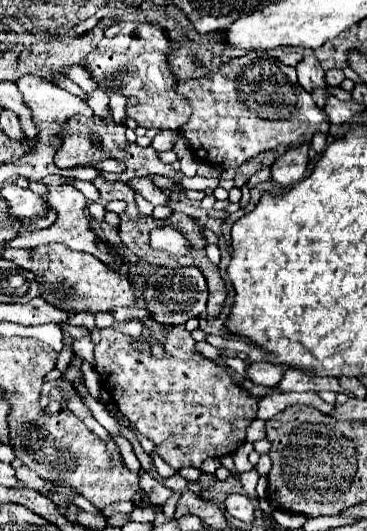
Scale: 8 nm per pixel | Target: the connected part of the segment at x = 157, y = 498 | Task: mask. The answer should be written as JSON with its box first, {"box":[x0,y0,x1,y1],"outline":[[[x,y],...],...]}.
{"box":[150,483,174,507],"outline":[[[154,483],[154,489],[152,489],[152,491],[154,491],[154,493],[152,493],[152,497],[150,497],[150,499],[152,499],[152,503],[154,503],[154,505],[158,505],[158,507],[162,507],[162,505],[164,505],[172,495],[174,495],[174,493],[172,493],[172,489],[164,487],[162,483]]]}

